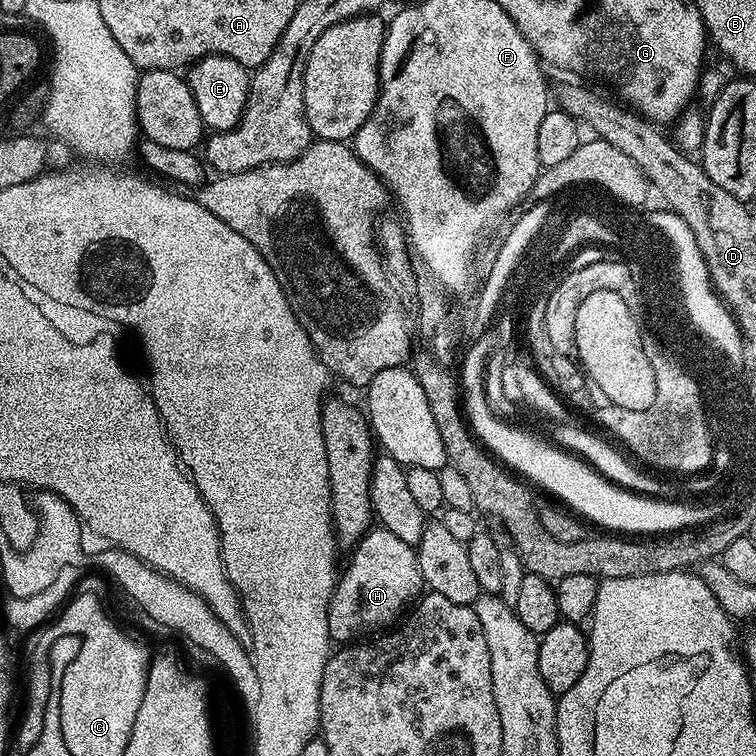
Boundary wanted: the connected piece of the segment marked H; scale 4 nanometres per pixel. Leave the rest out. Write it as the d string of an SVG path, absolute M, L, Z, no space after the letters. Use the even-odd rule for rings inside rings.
M379 526L369 528L351 552L352 557L349 558L345 568L343 565L336 589L328 599L328 629L333 641L340 646L371 637L387 629L389 627L387 624L404 607L407 609L421 595L425 587L415 547L407 544L402 538L390 534L390 530Z

